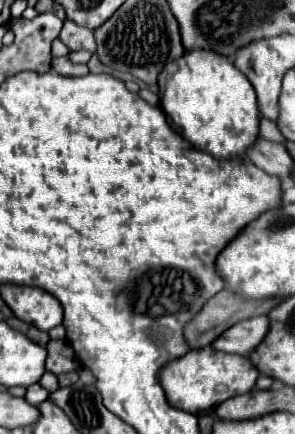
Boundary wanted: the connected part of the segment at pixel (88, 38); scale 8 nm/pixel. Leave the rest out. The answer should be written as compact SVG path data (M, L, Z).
M66 21L62 31L60 31L60 39L70 51L80 51L80 49L86 49L90 53L96 51L94 31L88 29L88 27L78 27L76 23Z

